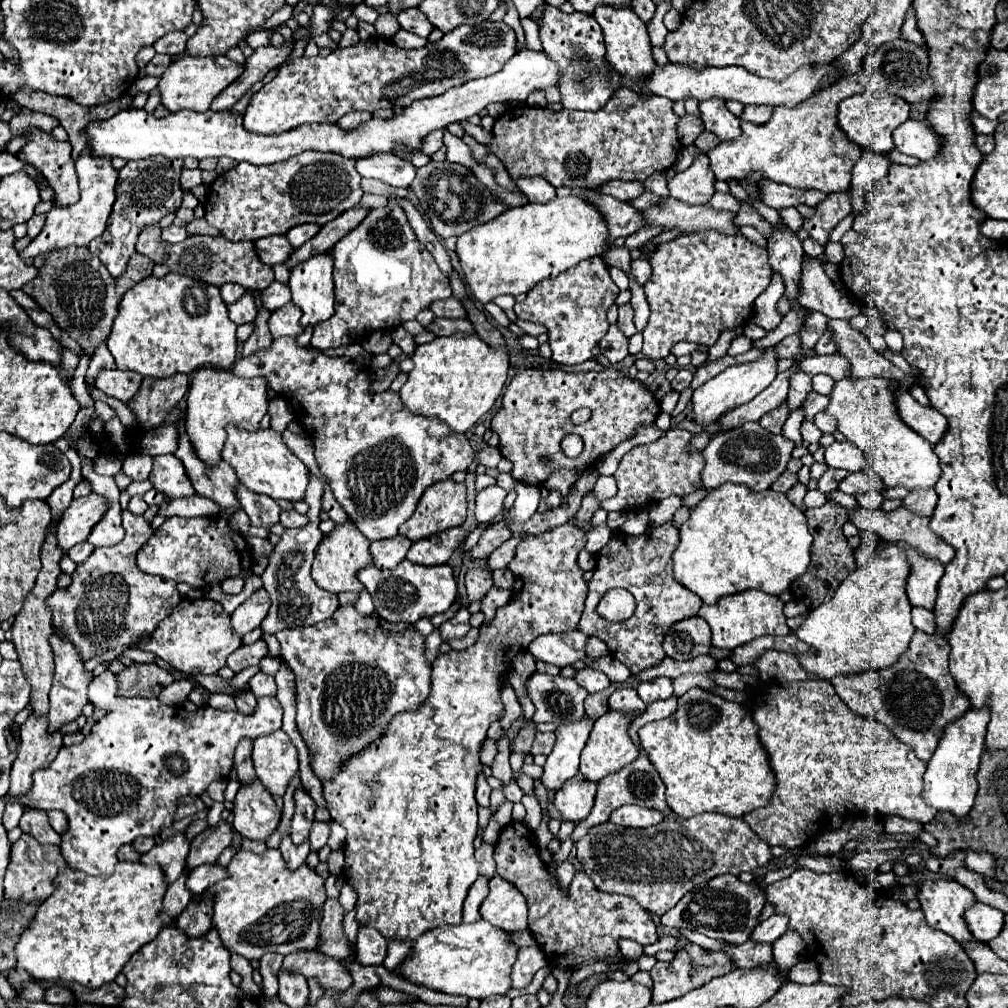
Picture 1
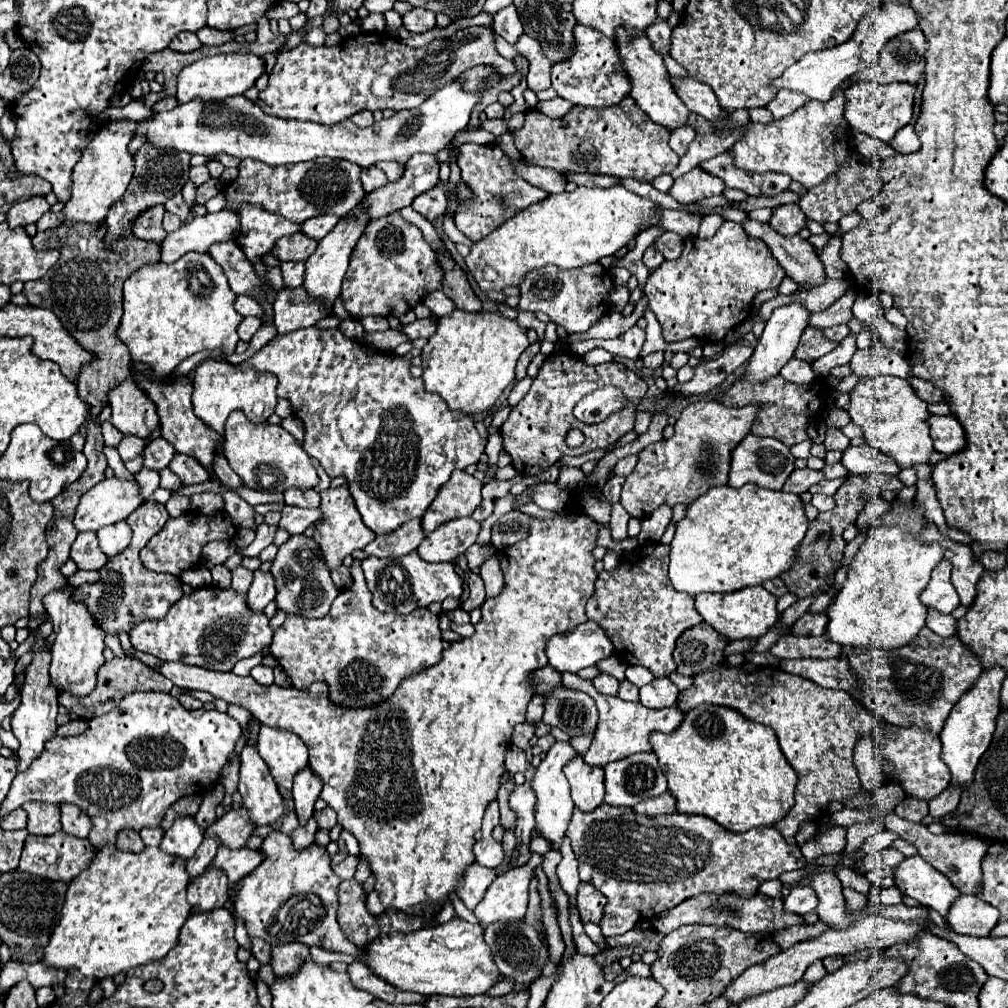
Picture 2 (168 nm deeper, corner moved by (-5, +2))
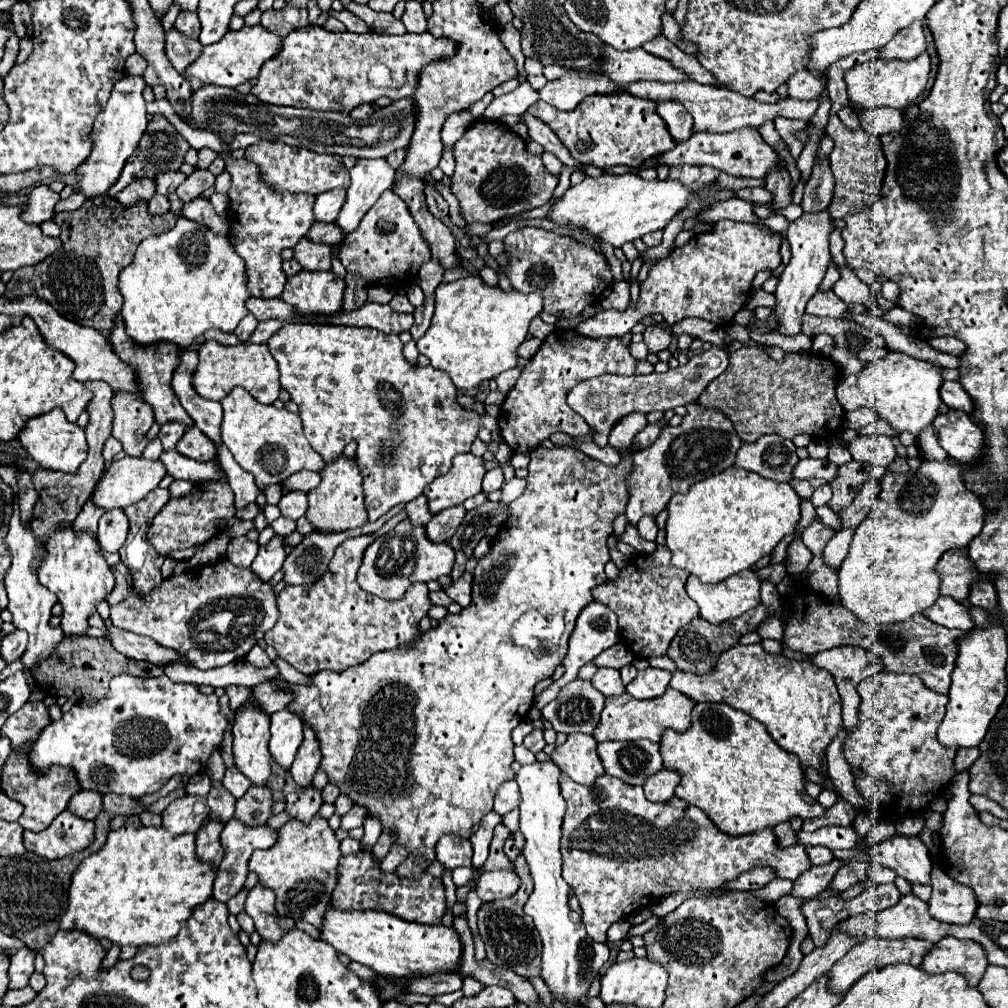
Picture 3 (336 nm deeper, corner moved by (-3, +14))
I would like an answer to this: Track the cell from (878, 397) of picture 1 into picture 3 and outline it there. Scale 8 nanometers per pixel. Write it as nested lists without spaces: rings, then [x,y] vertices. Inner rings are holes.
[[[888,352],[884,358],[866,364],[858,374],[858,386],[868,394],[866,406],[886,420],[898,434],[910,432],[918,436],[926,426],[932,424],[942,404],[938,394],[938,388],[942,386],[940,368],[902,352]]]

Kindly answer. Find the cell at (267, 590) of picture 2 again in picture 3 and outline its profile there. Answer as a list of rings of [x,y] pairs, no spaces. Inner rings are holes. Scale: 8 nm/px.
[[[274,536],[266,546],[260,546],[258,556],[254,558],[250,568],[258,580],[268,582],[282,568],[284,558],[286,558],[286,552],[282,548],[282,538]]]

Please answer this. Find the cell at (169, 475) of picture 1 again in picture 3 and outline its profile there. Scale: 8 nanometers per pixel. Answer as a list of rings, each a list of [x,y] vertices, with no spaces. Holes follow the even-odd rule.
[[[194,426],[186,432],[186,436],[182,436],[182,440],[176,444],[176,450],[192,460],[198,462],[208,462],[216,458],[216,446]]]

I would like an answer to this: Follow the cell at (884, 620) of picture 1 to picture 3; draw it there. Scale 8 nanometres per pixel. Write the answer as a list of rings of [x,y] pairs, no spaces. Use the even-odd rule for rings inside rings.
[[[954,458],[944,462],[922,462],[916,472],[886,474],[882,478],[882,492],[870,514],[860,522],[850,544],[850,552],[838,568],[838,594],[842,604],[860,620],[868,624],[904,622],[910,616],[924,612],[936,602],[940,580],[934,572],[938,558],[950,550],[968,546],[984,526],[984,508],[974,492],[962,480],[962,468]]]

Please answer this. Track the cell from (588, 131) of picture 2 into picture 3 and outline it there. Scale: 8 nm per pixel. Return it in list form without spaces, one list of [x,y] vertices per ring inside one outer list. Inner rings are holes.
[[[614,92],[610,96],[606,94],[586,96],[570,112],[560,112],[538,100],[534,106],[528,108],[528,112],[546,122],[576,160],[598,168],[612,166],[638,168],[644,160],[670,152],[676,146],[676,140],[670,136],[664,120],[656,114],[656,102],[632,96],[628,92]]]

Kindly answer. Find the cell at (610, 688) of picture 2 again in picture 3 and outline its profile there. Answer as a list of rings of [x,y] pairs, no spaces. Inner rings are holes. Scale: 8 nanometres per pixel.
[[[598,668],[598,672],[592,678],[592,684],[606,696],[616,696],[616,694],[624,692],[620,672],[614,668]]]

